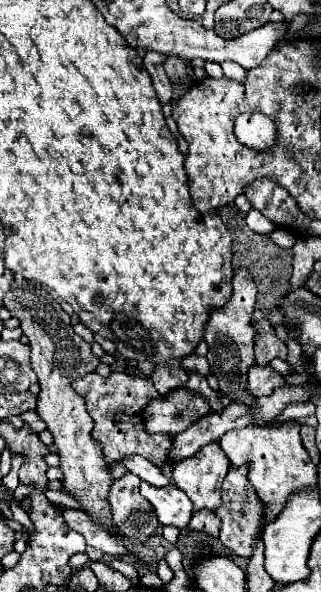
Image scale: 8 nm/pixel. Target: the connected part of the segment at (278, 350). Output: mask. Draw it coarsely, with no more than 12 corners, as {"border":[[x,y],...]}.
{"border":[[269,319],[255,325],[255,359],[261,367],[275,357],[287,359],[287,347]]}

